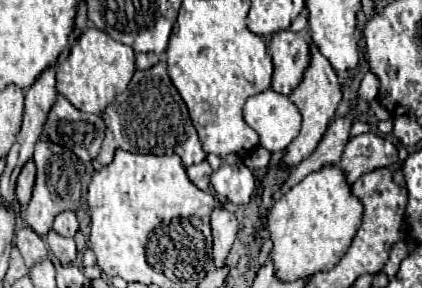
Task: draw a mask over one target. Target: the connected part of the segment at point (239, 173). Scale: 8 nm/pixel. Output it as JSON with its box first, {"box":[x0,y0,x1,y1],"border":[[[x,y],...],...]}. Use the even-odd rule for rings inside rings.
{"box":[212,164,254,204],"border":[[[222,164],[212,172],[212,186],[218,196],[232,204],[248,204],[254,192],[254,176],[244,164]]]}

